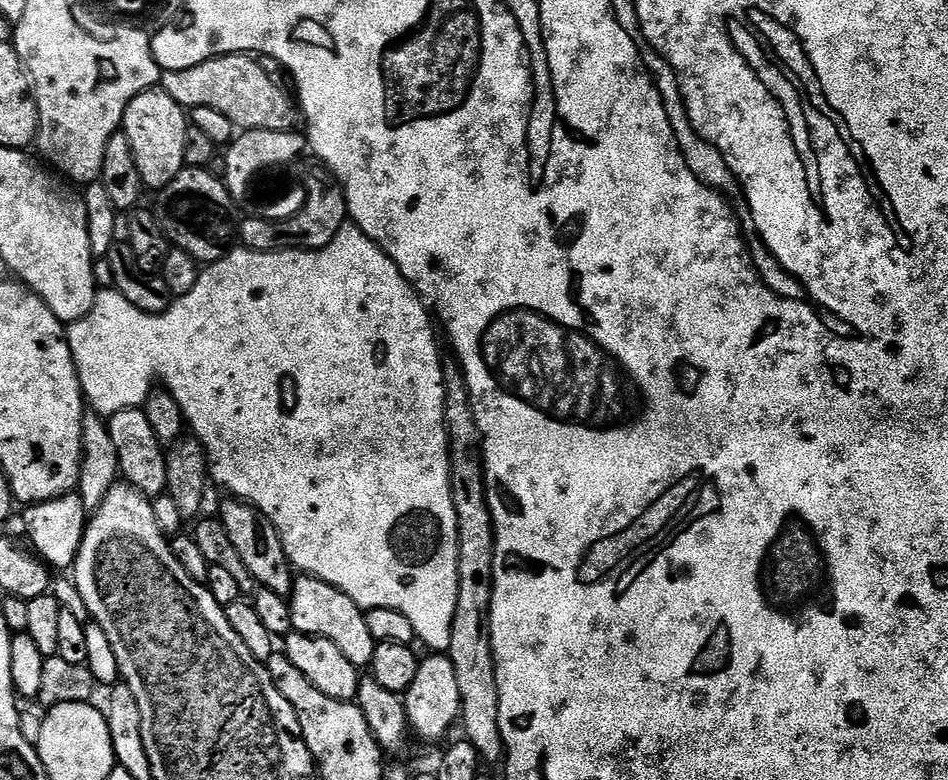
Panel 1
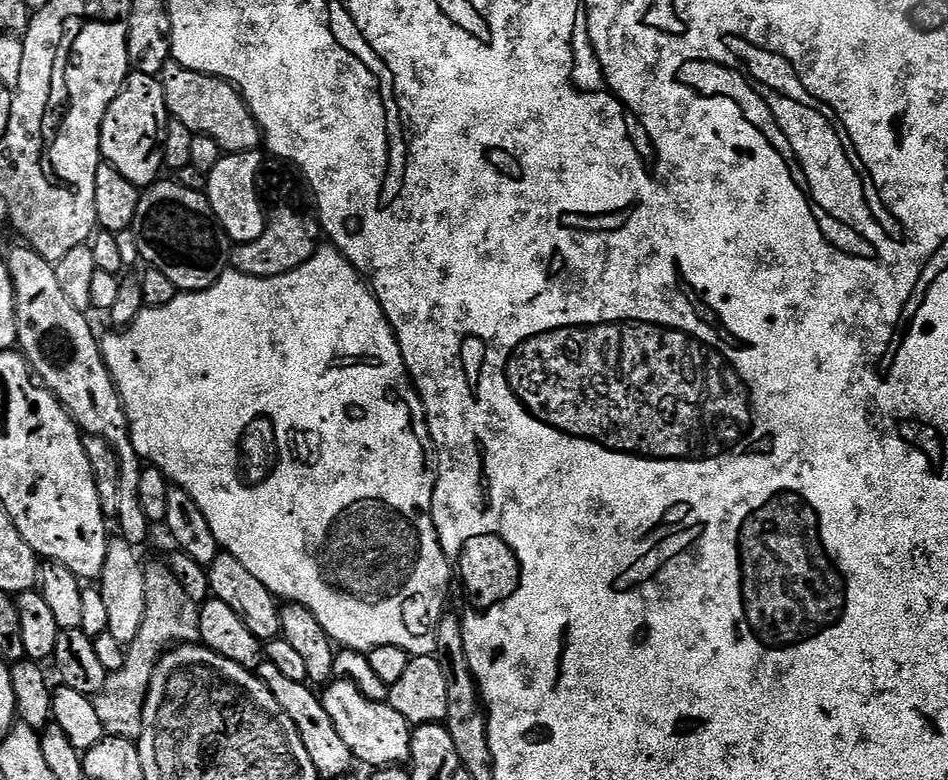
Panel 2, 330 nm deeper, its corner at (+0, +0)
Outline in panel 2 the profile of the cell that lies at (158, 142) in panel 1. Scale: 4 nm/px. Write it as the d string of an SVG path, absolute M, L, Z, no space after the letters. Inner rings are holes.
M132 72L118 98L110 102L106 118L102 118L101 157L110 166L114 166L114 170L118 170L122 178L134 182L137 188L143 190L152 187L162 176L164 143L169 119L166 98L159 79L141 72Z

